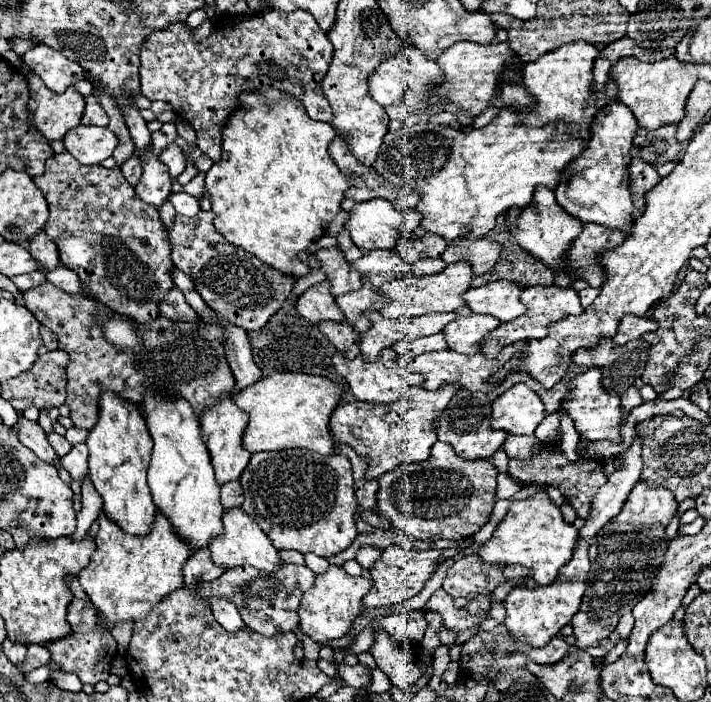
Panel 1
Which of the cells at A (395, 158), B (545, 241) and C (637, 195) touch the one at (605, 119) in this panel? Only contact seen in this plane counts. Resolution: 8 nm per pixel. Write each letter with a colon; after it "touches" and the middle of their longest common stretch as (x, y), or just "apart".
A: touches (586, 143)
B: touches (564, 209)
C: touches (629, 190)

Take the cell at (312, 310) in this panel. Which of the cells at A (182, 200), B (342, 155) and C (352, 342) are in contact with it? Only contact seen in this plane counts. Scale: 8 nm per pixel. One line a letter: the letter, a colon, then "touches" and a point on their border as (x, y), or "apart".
A: apart
B: apart
C: touches (331, 321)

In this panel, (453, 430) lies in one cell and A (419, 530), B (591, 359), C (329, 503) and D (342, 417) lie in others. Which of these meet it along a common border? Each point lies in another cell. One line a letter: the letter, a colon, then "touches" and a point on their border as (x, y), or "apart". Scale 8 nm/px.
A: touches (459, 454)
B: apart
C: apart
D: touches (442, 411)

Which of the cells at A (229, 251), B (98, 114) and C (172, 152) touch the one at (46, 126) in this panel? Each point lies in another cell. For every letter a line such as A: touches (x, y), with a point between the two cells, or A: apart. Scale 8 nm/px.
A: apart
B: touches (84, 109)
C: apart

